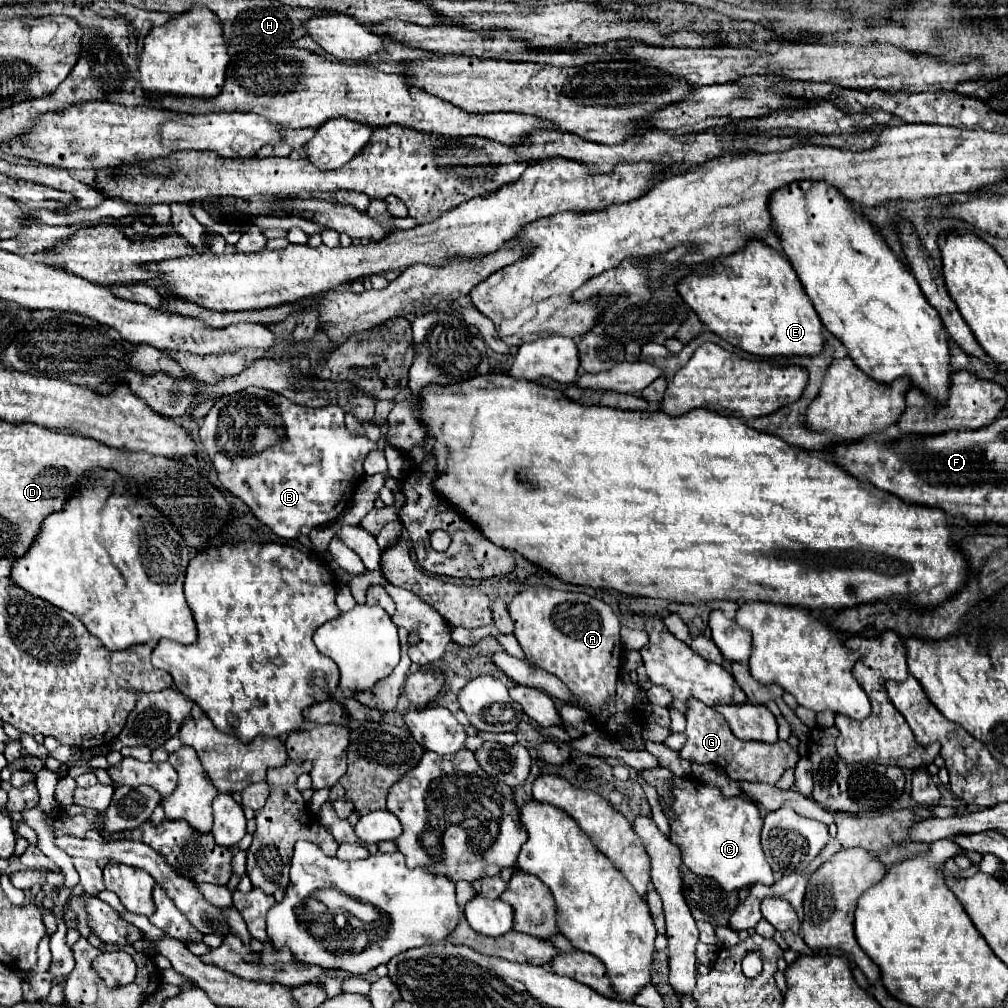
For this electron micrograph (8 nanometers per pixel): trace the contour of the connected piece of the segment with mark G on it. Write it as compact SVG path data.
M689 702L685 736L687 742L679 750L679 758L689 762L699 762L699 764L717 764L733 780L767 782L775 786L781 780L785 768L793 768L799 760L799 754L791 750L787 742L779 740L775 744L761 744L761 742L743 742L735 738L725 718L721 718L721 714L717 714L713 708L701 702Z

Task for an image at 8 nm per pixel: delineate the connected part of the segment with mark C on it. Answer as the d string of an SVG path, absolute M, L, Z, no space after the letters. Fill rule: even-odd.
M675 778L673 794L675 820L671 820L671 842L679 846L683 864L693 874L717 880L725 892L741 890L753 884L771 886L775 882L773 870L759 844L763 818L749 798L723 798L717 786L701 784L695 778Z

